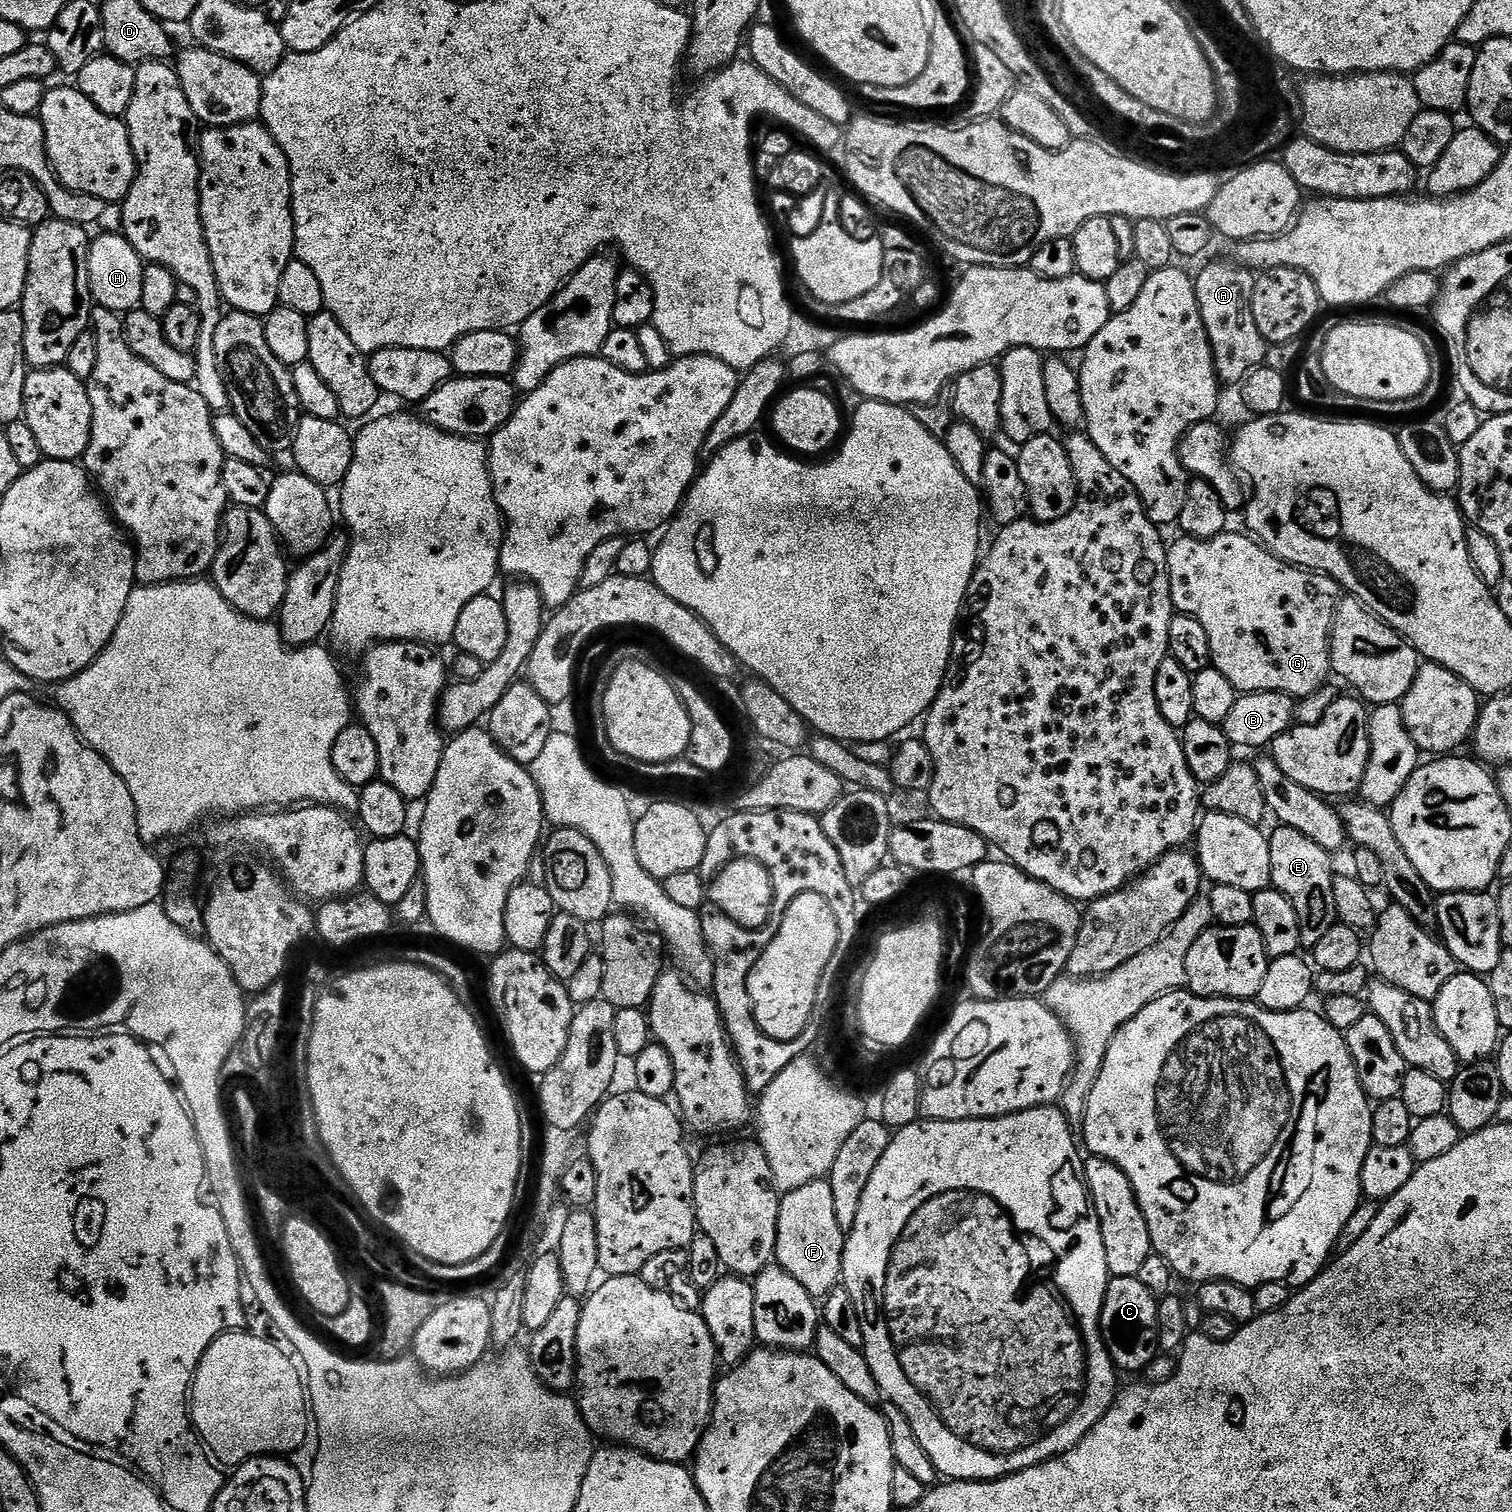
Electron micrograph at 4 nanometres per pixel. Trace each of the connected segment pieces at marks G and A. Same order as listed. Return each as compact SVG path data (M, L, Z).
M1225 530L1209 540L1195 540L1192 536L1181 535L1167 545L1168 549L1168 577L1170 578L1170 594L1172 606L1177 613L1192 616L1198 622L1202 622L1202 630L1206 630L1206 638L1210 642L1210 654L1212 655L1211 667L1217 668L1235 686L1237 693L1250 692L1281 692L1293 698L1309 696L1314 690L1325 687L1329 683L1328 676L1332 672L1332 653L1330 651L1330 639L1332 636L1332 619L1336 613L1336 602L1341 599L1342 589L1335 580L1325 576L1322 572L1314 572L1307 568L1298 568L1295 564L1288 564L1285 560L1279 560L1273 552L1268 551L1259 540L1243 531L1232 532Z
M1216 260L1200 273L1195 273L1196 298L1202 322L1206 326L1208 345L1212 348L1212 361L1216 367L1216 378L1221 385L1239 385L1248 373L1265 363L1264 355L1270 352L1250 310L1250 298L1256 276L1249 269L1235 262L1227 264Z

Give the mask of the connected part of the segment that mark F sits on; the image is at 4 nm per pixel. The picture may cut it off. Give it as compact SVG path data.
M827 1179L806 1182L806 1186L798 1186L798 1190L781 1195L774 1260L786 1270L786 1274L798 1278L812 1297L829 1296L841 1283L845 1239L842 1226L838 1226L834 1194Z

